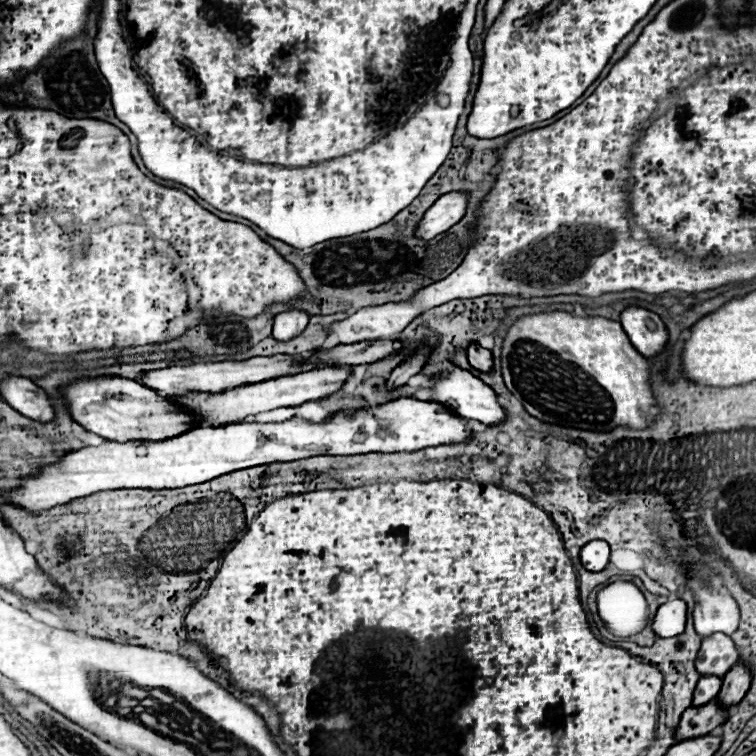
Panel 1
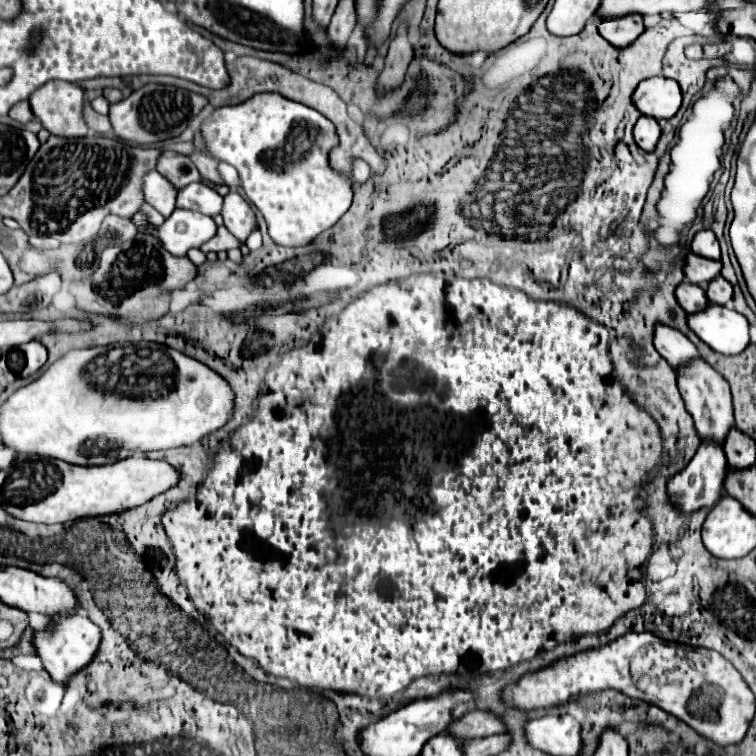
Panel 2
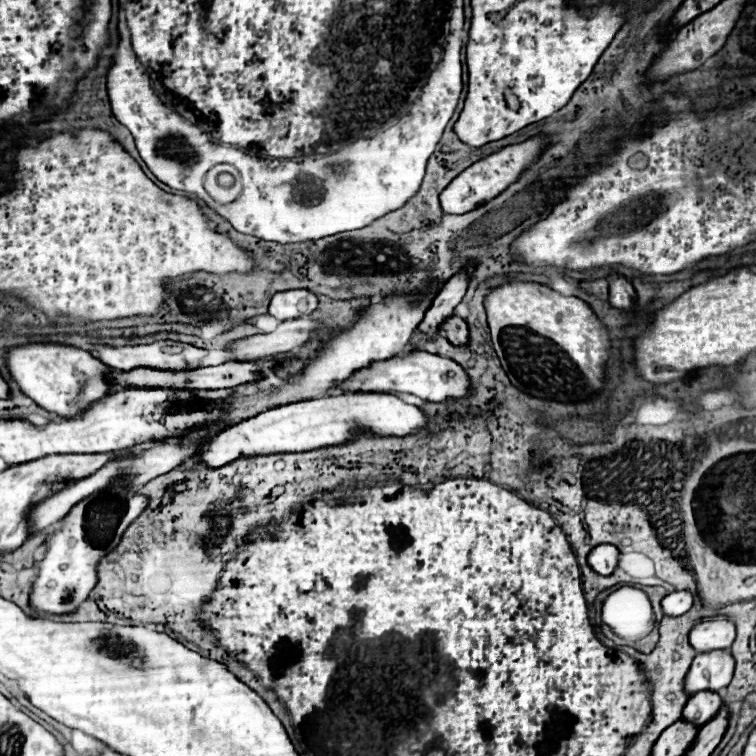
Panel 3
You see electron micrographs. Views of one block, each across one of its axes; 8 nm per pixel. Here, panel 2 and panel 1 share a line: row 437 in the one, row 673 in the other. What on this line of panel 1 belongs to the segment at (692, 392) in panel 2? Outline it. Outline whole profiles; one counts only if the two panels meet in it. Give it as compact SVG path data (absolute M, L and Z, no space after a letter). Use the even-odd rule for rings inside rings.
M708 636L708 640L702 640L702 646L700 646L700 652L696 656L696 670L704 676L704 674L710 674L710 676L718 676L722 678L732 666L738 664L738 650L734 646L734 642L728 638L728 636Z

